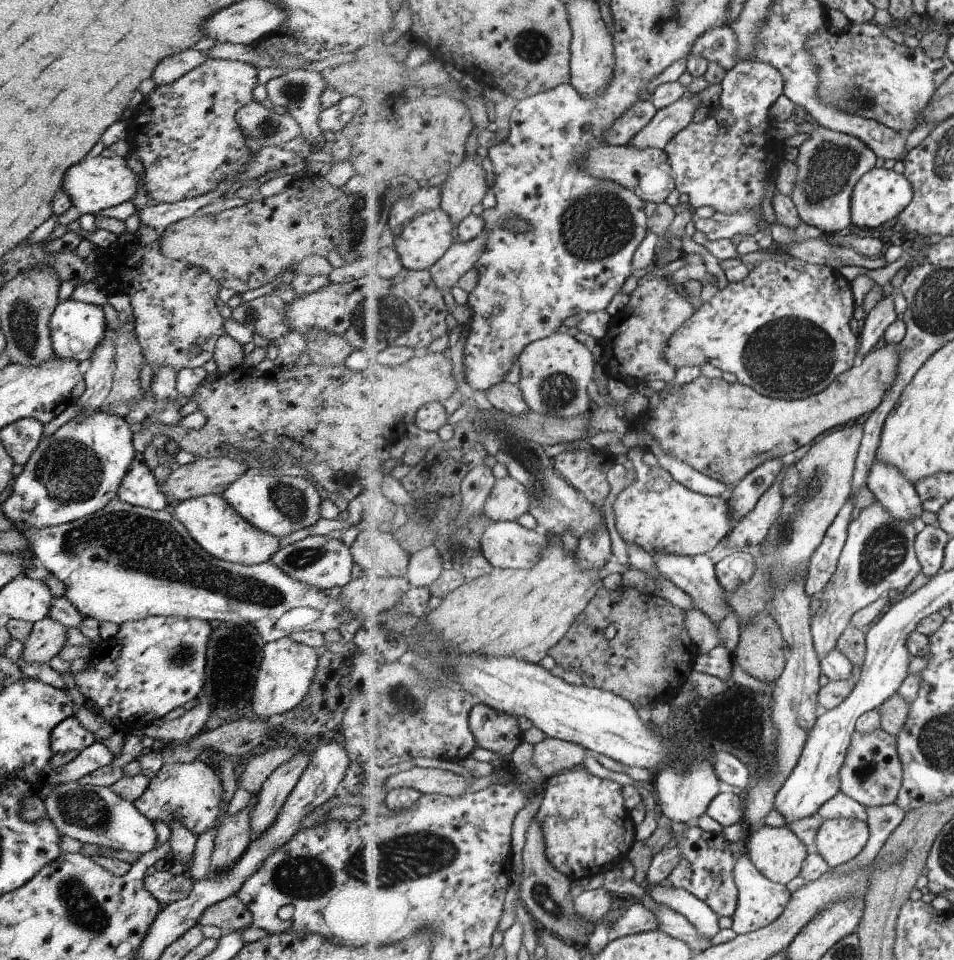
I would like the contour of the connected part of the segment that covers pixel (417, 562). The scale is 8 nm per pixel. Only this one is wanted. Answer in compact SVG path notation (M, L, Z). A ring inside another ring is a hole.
M435 540L431 545L410 556L407 578L412 587L428 587L433 582L437 582L445 570L445 564Z

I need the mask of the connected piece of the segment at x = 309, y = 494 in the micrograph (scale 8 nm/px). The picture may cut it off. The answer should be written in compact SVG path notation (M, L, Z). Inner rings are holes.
M247 471L231 482L220 496L257 532L271 534L277 539L312 526L321 519L319 505L322 497L315 486L301 476L265 476Z

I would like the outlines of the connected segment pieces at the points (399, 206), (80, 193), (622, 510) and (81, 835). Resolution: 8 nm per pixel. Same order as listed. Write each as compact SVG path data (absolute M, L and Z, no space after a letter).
M440 187L419 189L404 200L399 199L393 206L388 230L390 237L395 235L415 218L441 207Z
M115 157L101 158L83 158L75 166L67 168L61 180L61 190L69 196L71 205L77 208L80 215L97 214L99 210L107 210L123 202L131 201L135 194L137 186L136 174L127 166L124 158Z
M639 464L639 480L621 491L614 502L614 519L616 530L625 542L633 542L637 546L643 546L653 557L673 554L673 556L696 556L711 552L718 542L727 537L731 529L731 510L729 510L728 495L705 496L693 492L671 478L669 472L659 466Z
M77 781L62 783L51 788L42 804L59 833L82 844L141 855L155 848L154 823L141 816L132 803L119 799L109 787L81 785Z

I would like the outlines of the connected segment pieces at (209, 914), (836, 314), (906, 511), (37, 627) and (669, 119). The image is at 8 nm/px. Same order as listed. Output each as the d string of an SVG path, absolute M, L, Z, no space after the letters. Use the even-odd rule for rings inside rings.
M227 896L215 904L207 906L201 912L197 925L215 926L221 931L221 935L227 935L235 930L247 928L251 925L251 914L243 902L237 896Z
M795 258L786 262L766 260L756 267L753 267L749 271L748 276L741 280L741 282L728 283L727 286L725 286L723 290L719 290L709 302L703 303L697 312L695 312L693 318L687 320L687 323L683 324L683 327L679 328L678 332L675 332L670 343L667 344L665 356L667 356L667 360L671 360L673 366L677 367L703 366L705 363L710 363L722 372L733 373L737 376L738 382L753 388L756 392L759 392L759 394L765 397L785 400L805 399L823 392L823 390L829 388L831 383L834 383L843 372L849 371L853 366L857 365L857 352L859 351L860 338L858 333L855 334L851 332L851 326L849 326L851 319L853 319L853 314L855 314L855 307L856 299L854 291L852 290L852 284L839 270L835 271L823 264L812 264L811 262Z
M876 460L871 468L868 489L899 522L913 522L925 511L913 482L899 468L881 460Z
M45 617L32 624L29 638L25 640L20 658L29 664L48 663L59 654L66 641L66 628L59 622Z
M693 97L681 98L675 104L659 109L658 114L645 126L634 140L631 140L630 146L633 148L652 148L659 147L665 149L679 132L689 128L693 124L693 116L698 105L704 105L699 99Z

